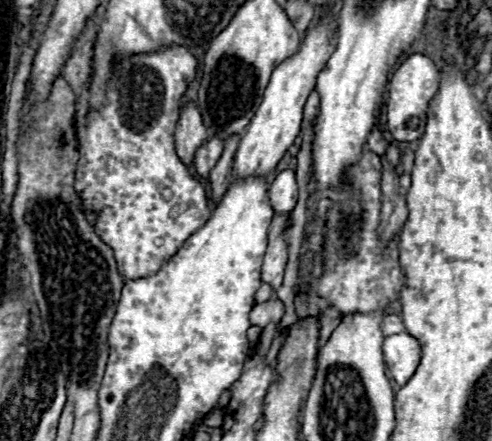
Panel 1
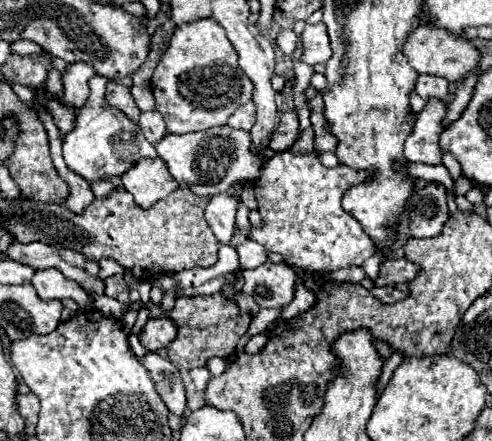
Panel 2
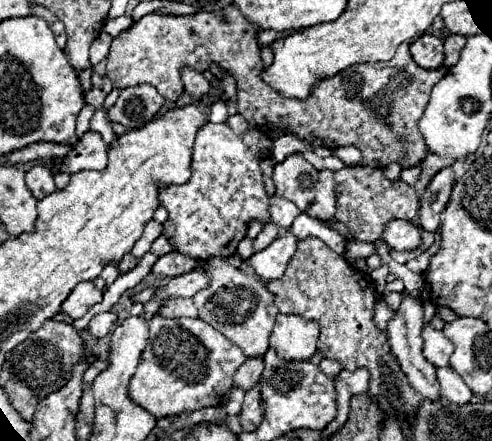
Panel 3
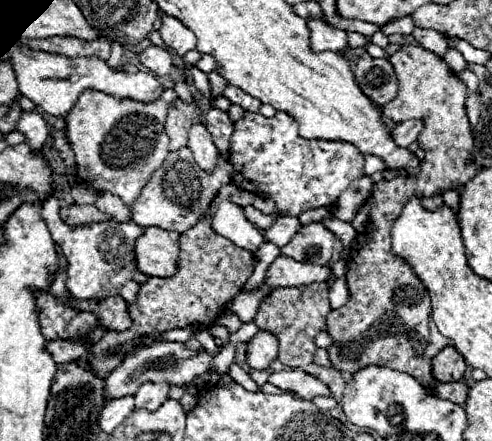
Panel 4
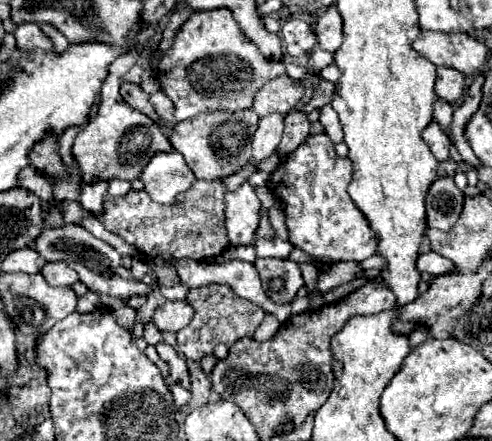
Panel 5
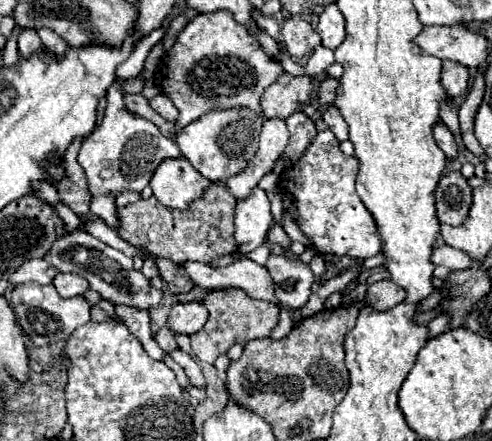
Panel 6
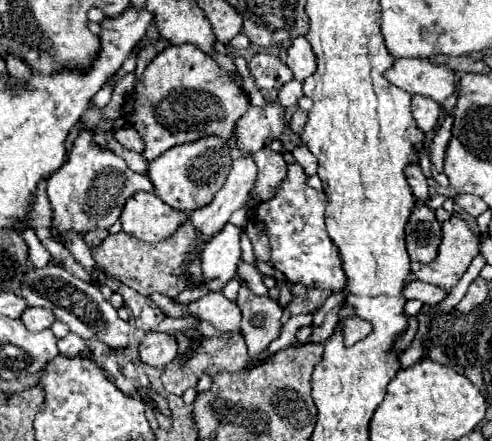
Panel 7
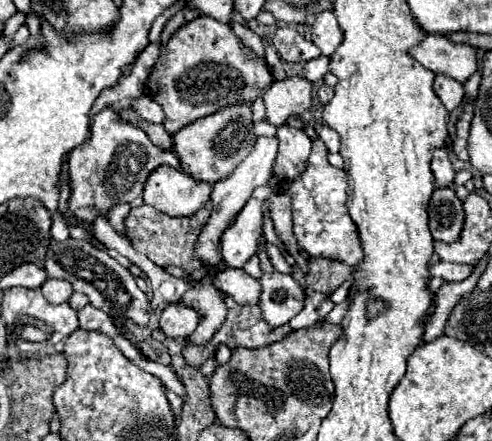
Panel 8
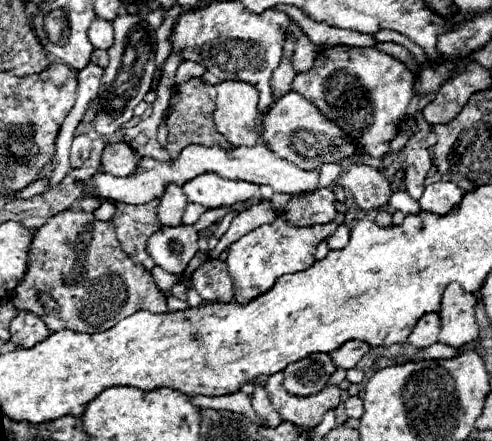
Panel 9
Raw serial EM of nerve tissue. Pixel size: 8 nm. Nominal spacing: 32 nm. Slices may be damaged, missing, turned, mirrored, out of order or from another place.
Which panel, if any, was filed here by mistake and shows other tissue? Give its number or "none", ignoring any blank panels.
1

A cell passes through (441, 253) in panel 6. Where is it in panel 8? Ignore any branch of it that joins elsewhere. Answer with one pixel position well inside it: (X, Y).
(450, 272)

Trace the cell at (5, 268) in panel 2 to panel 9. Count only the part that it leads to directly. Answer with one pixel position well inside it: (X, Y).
(105, 3)

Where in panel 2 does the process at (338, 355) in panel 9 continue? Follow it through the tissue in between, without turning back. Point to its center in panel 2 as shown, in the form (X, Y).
(423, 146)

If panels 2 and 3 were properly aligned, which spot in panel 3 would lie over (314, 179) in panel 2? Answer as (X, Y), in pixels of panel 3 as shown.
(186, 215)

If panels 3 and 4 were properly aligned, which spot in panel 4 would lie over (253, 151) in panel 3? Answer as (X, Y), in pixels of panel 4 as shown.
(336, 199)

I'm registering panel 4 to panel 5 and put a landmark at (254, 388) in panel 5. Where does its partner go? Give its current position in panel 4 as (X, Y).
(371, 343)

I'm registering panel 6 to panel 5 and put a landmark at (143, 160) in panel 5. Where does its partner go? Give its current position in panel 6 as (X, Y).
(149, 166)

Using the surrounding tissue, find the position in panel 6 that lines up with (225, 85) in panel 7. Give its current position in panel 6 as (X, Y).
(256, 52)

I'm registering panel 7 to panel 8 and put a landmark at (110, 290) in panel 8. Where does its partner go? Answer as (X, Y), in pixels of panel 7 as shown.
(90, 318)

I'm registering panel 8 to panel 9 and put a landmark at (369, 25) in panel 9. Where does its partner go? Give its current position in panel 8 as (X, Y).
(142, 38)

